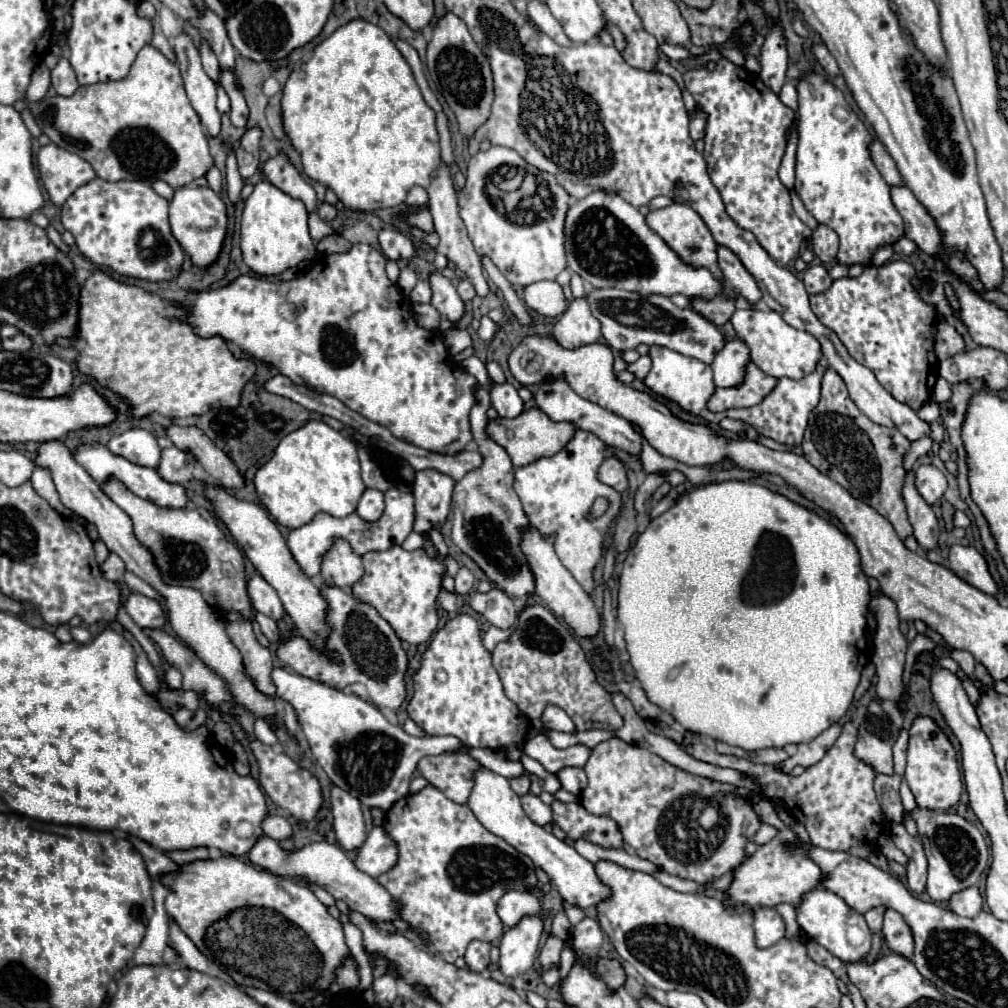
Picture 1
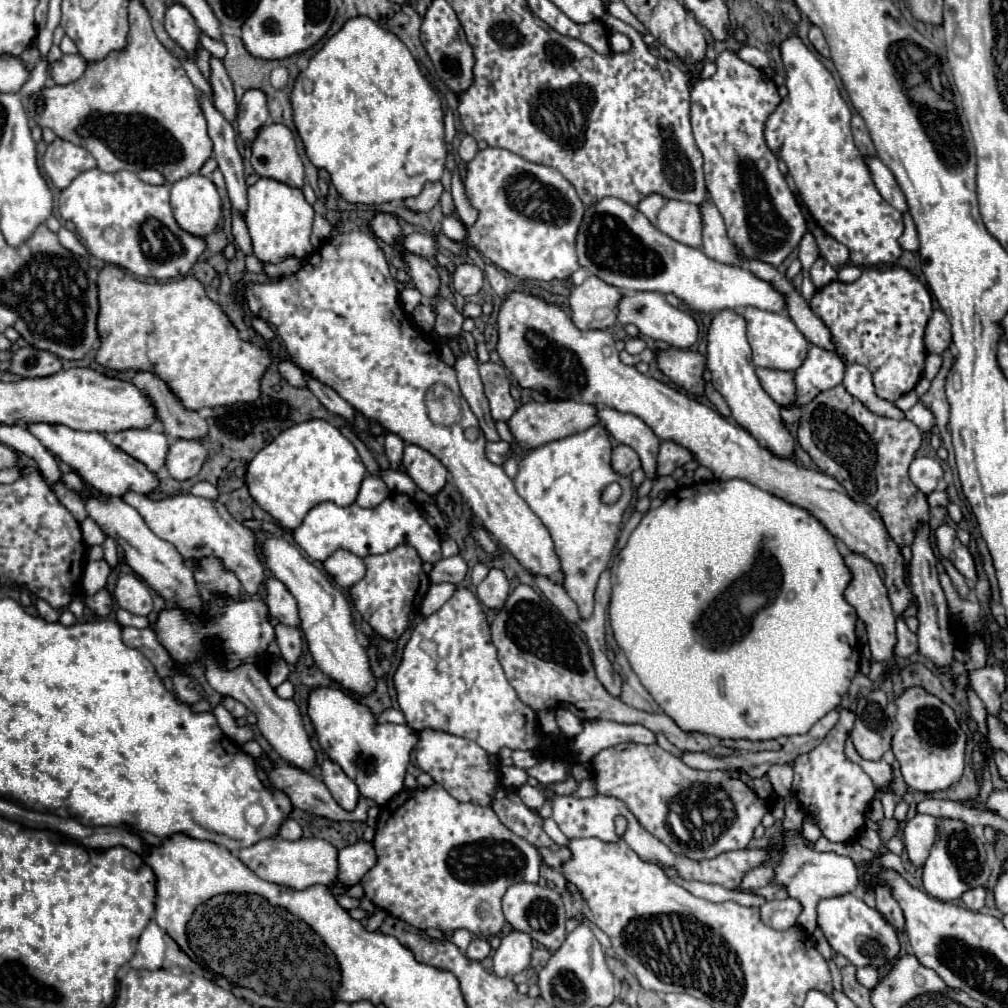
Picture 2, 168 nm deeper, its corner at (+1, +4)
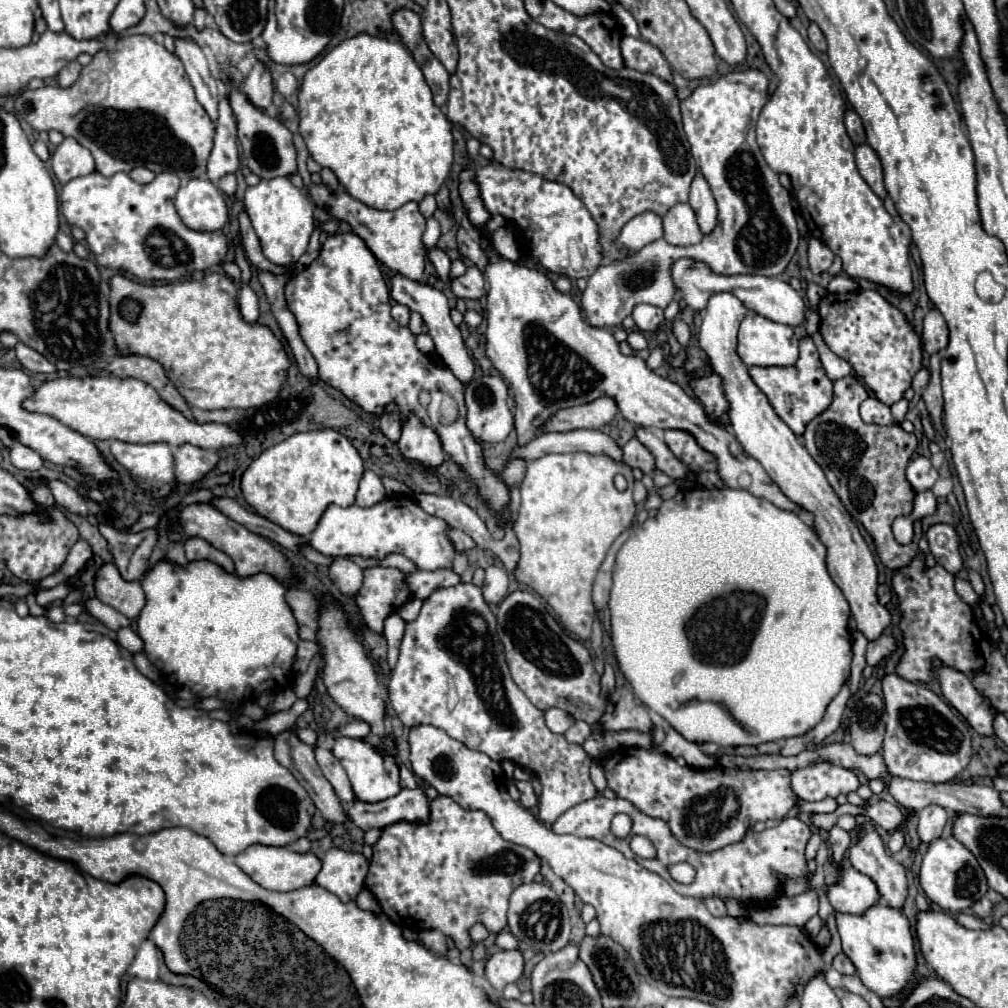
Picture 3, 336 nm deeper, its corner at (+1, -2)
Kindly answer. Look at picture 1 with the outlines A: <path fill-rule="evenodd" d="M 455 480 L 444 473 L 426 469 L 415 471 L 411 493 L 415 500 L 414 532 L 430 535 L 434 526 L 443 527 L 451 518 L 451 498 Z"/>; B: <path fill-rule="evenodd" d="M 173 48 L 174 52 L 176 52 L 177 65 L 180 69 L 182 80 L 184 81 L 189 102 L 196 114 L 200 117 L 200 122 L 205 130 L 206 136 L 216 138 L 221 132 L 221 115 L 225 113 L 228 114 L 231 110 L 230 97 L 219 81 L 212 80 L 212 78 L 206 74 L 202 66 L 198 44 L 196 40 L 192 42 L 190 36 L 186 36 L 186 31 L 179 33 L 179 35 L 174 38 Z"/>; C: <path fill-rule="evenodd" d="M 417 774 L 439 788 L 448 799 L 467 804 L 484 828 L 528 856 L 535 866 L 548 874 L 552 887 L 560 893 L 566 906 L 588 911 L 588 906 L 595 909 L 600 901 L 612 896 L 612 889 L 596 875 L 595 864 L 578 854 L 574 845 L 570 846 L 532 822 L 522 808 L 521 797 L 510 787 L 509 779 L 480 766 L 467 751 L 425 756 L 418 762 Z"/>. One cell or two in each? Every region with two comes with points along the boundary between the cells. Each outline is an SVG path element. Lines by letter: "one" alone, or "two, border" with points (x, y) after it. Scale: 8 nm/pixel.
A: one
B: two, border (215, 81), (215, 106), (221, 114)
C: two, border (479, 765), (472, 773), (472, 786), (467, 803)

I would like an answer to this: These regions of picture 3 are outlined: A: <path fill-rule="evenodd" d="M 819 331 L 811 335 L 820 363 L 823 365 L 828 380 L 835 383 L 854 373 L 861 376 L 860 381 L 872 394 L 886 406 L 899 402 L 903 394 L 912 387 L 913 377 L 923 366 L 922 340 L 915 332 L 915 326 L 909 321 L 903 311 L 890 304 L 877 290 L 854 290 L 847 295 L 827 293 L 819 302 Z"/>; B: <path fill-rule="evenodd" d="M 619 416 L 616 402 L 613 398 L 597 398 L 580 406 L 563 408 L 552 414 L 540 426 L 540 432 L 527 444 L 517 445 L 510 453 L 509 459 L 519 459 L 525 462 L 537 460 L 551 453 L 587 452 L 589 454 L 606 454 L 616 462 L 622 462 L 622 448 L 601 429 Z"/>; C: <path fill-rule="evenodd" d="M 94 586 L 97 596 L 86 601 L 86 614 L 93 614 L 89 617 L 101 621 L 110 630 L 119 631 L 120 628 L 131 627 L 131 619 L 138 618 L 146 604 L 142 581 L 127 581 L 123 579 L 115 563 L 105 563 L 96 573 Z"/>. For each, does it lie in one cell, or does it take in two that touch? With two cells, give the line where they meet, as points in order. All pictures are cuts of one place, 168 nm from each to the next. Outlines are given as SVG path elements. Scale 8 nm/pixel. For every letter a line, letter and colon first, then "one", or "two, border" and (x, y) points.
A: two, border (818, 331), (824, 343), (836, 355), (841, 357), (854, 372)
B: two, border (600, 430), (572, 429), (562, 432), (540, 432)
C: two, border (95, 597), (114, 607), (130, 619)

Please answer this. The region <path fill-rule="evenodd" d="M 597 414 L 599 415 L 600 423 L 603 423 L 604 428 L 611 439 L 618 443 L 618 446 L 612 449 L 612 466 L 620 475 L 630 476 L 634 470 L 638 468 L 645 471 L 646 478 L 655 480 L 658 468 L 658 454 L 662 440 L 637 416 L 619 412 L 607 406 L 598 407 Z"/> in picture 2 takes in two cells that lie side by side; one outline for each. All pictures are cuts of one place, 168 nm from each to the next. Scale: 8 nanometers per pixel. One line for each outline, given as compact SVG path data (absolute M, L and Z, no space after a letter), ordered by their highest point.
M607 406L598 407L597 414L611 439L633 448L641 460L646 478L655 480L662 440L641 418L633 414L619 412Z
M621 443L612 449L612 466L623 476L630 476L634 470L642 467L637 452L630 446Z

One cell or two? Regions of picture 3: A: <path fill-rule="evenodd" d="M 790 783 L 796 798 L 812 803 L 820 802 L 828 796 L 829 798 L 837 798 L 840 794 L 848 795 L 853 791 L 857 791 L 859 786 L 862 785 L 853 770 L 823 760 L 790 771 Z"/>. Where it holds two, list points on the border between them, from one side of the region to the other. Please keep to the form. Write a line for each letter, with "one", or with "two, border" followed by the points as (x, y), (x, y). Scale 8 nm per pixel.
A: one

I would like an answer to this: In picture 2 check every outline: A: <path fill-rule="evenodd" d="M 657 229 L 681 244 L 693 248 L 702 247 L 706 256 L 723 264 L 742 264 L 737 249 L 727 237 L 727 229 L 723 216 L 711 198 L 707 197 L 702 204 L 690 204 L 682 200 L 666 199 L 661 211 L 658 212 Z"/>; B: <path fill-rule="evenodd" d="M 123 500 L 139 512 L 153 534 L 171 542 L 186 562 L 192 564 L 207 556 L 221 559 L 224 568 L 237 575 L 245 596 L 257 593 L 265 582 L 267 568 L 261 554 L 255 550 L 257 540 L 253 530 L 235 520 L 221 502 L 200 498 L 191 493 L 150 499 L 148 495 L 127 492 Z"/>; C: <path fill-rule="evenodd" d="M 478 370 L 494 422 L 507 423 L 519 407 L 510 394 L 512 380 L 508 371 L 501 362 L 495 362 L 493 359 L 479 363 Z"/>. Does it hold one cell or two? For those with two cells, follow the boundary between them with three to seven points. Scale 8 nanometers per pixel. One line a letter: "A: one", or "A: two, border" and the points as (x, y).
A: two, border (699, 205), (701, 226), (702, 246)
B: one
C: one

